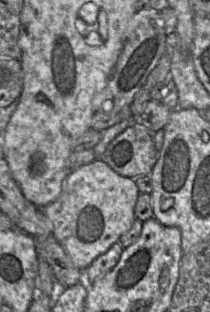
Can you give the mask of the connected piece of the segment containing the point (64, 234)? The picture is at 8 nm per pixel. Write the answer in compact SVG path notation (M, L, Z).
M102 159L71 171L62 183L62 192L59 197L40 208L43 214L52 222L52 235L62 245L73 264L84 271L100 255L118 242L121 235L126 233L136 219L134 207L140 191L132 178L116 173Z

